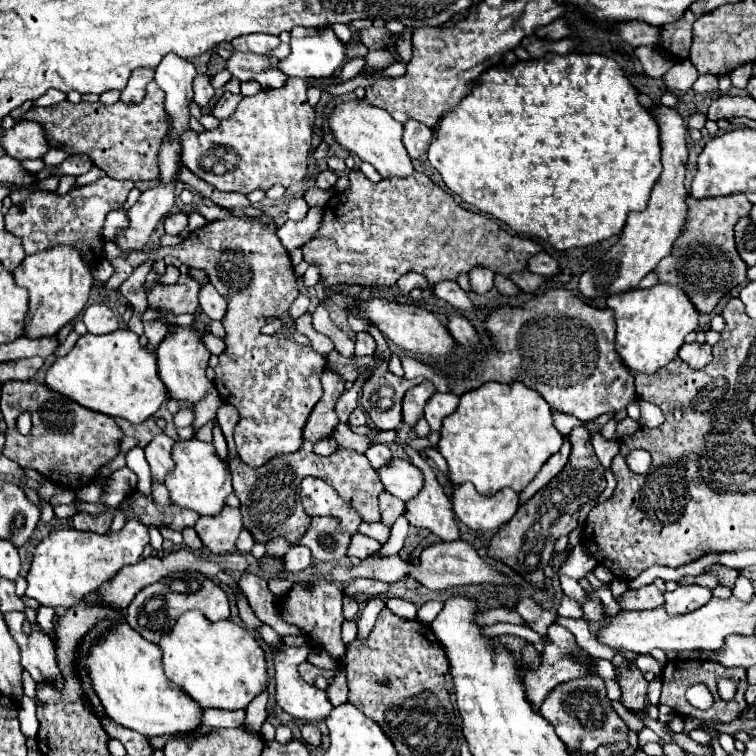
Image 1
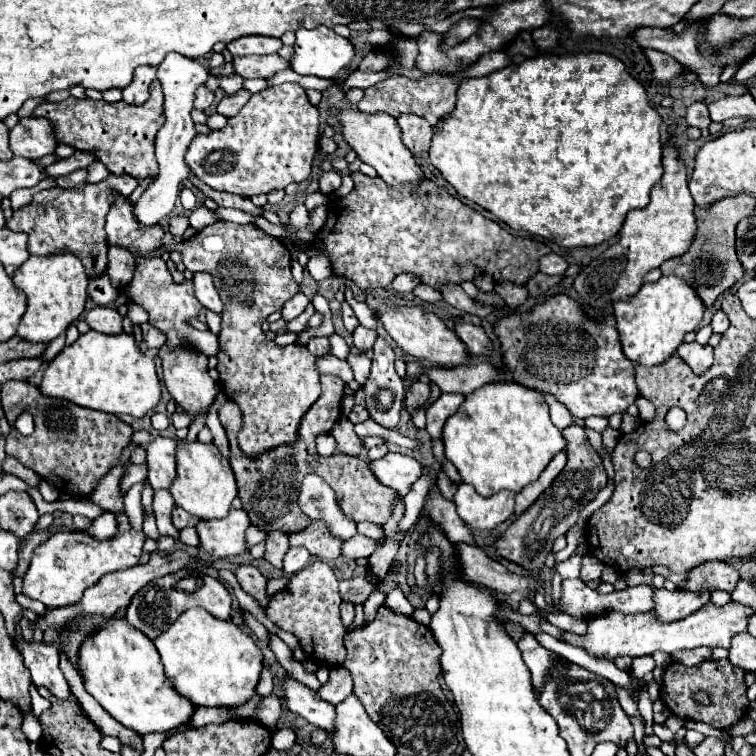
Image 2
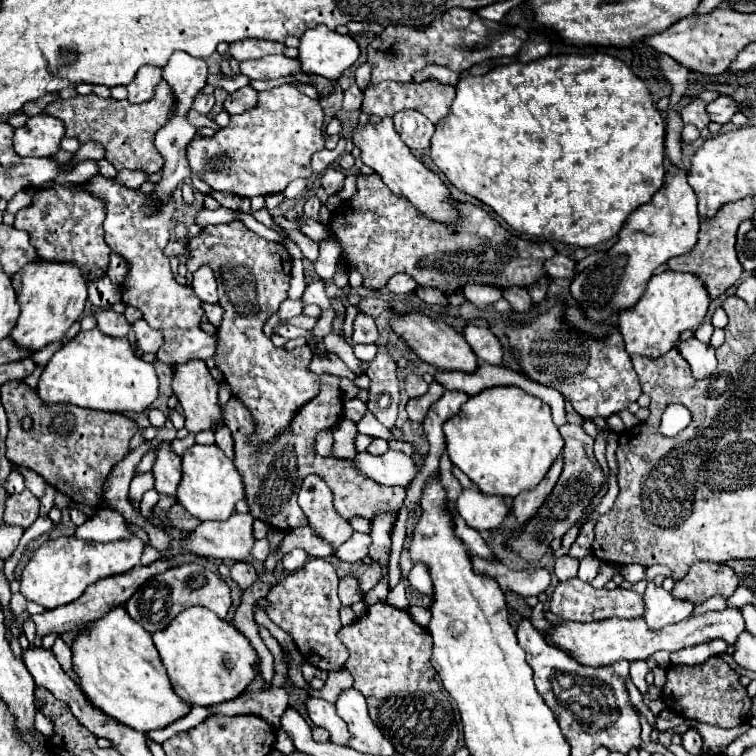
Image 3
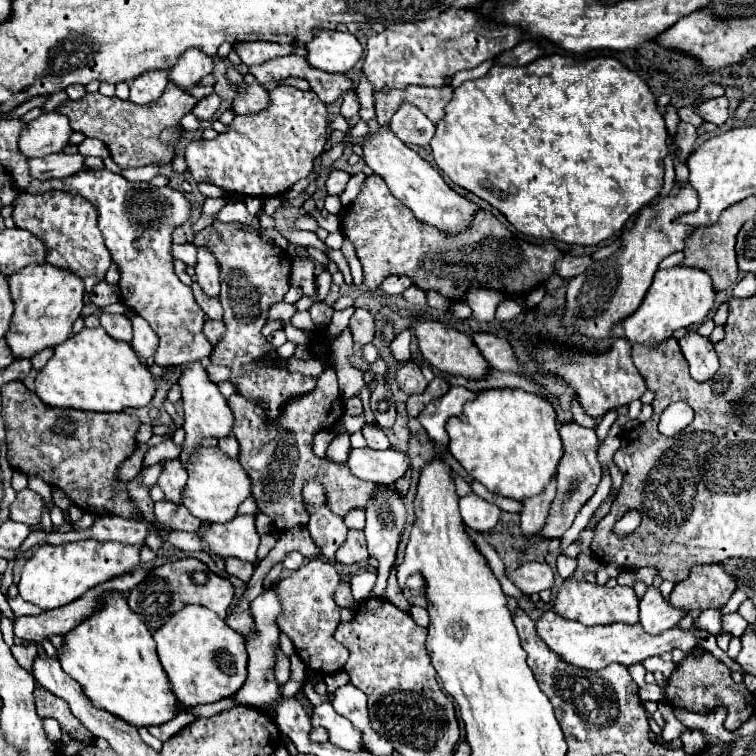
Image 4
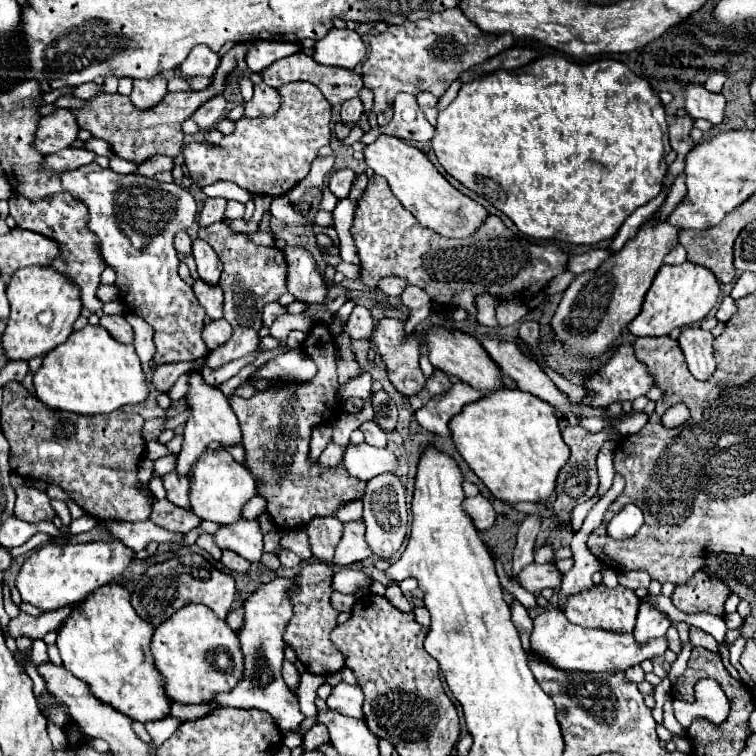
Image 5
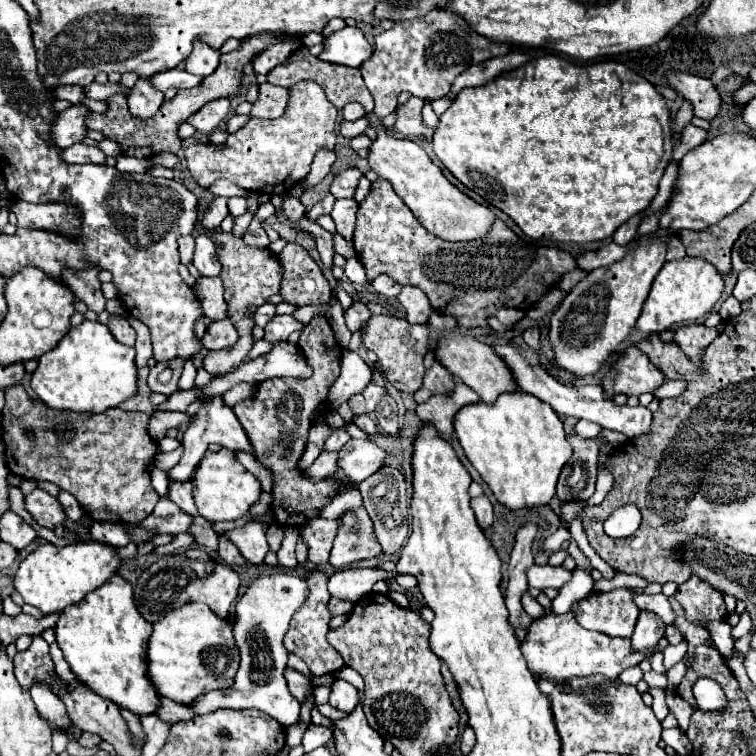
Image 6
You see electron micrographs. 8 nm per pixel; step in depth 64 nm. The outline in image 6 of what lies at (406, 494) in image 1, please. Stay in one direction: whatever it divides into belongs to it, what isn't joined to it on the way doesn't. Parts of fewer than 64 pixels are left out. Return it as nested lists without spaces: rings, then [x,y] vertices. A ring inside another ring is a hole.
[[[350,440],[340,450],[338,468],[356,484],[372,476],[384,466],[386,450],[382,450],[372,440]]]

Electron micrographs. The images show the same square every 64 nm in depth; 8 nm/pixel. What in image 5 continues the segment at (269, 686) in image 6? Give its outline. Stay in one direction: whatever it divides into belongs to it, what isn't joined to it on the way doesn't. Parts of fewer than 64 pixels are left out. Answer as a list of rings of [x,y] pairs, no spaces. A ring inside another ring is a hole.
[[[274,578],[268,584],[260,584],[256,592],[248,596],[244,602],[246,618],[244,626],[238,634],[242,642],[242,652],[244,652],[244,678],[242,682],[228,694],[216,696],[216,704],[220,708],[256,708],[262,712],[268,712],[278,728],[282,732],[300,732],[300,722],[304,720],[304,714],[300,712],[298,698],[292,694],[292,690],[284,684],[280,676],[282,660],[284,660],[284,628],[286,620],[292,618],[292,602],[288,600],[288,590],[296,588],[292,578]]]

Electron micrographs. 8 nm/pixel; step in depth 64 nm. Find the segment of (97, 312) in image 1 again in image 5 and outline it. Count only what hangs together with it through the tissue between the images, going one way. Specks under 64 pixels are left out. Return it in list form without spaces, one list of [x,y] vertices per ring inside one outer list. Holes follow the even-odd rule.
[[[102,316],[100,318],[100,326],[104,326],[118,342],[124,342],[124,344],[132,344],[134,340],[134,332],[132,332],[132,326],[126,322],[124,316]]]

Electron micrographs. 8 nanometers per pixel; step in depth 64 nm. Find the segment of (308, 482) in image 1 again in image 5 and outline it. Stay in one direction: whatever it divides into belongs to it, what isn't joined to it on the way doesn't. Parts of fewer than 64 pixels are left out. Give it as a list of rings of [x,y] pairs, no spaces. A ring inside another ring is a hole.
[[[316,516],[306,528],[314,558],[330,564],[334,558],[334,550],[342,538],[342,522],[334,516]]]

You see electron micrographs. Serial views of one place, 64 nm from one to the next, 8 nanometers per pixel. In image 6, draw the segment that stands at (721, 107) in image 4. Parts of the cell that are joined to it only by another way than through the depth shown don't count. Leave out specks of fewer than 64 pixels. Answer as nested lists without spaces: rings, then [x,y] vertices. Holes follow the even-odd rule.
[[[668,72],[668,80],[674,90],[692,104],[694,116],[704,118],[708,122],[718,116],[722,98],[710,80],[684,72]]]

